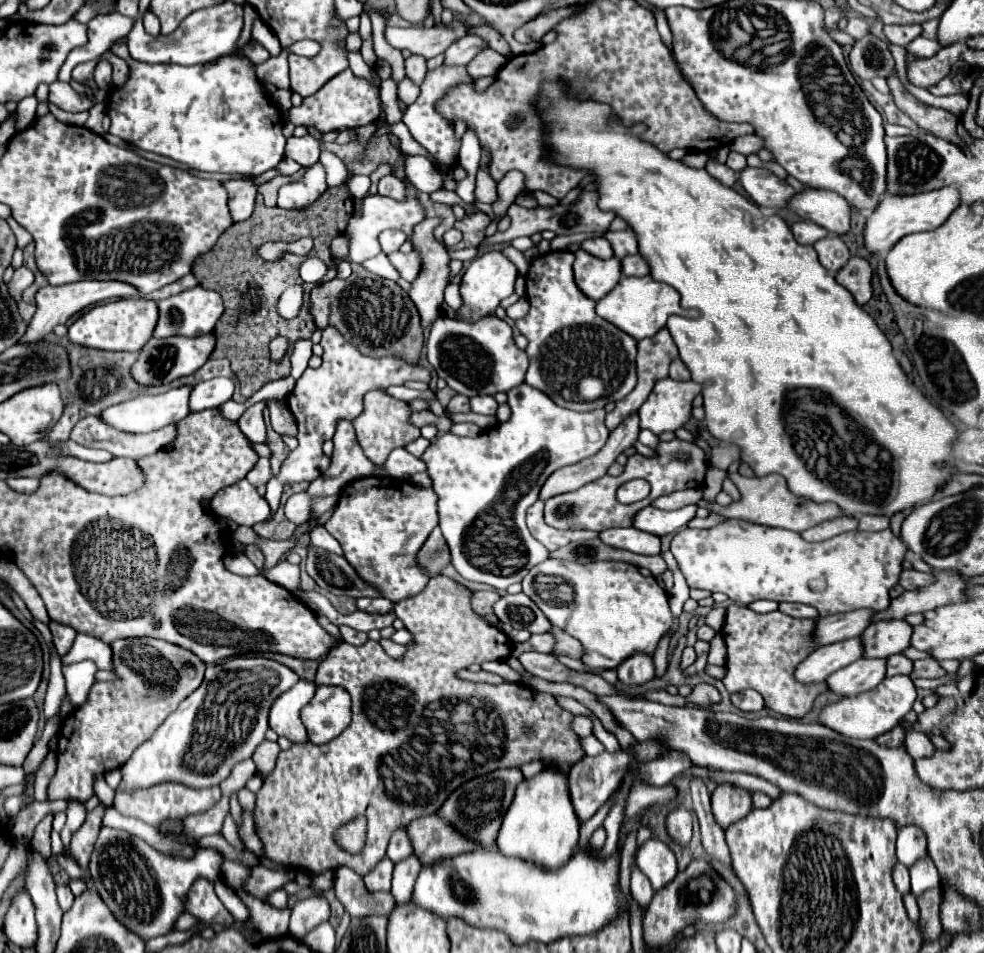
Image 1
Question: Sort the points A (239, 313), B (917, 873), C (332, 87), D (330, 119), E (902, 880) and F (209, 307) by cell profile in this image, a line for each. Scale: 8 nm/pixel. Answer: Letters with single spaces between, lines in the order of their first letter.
A
B
C D
E
F

